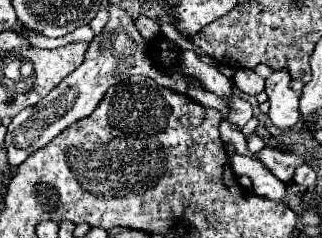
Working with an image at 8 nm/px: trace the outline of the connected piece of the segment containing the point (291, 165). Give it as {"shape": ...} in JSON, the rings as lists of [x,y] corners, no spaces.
{"shape":[[[265,147],[261,153],[257,153],[263,161],[263,165],[267,165],[267,169],[285,185],[291,183],[294,175],[295,167],[303,163],[301,155],[287,155],[287,153],[279,153],[275,149]]]}

